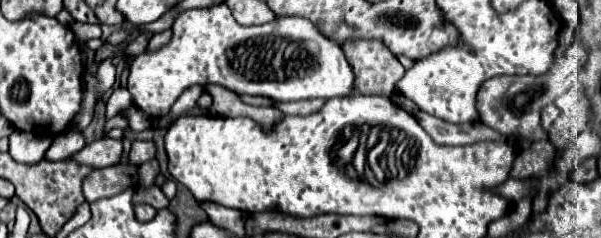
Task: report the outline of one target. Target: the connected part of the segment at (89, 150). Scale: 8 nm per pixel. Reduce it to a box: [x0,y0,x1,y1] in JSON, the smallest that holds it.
[70,136,120,168]

